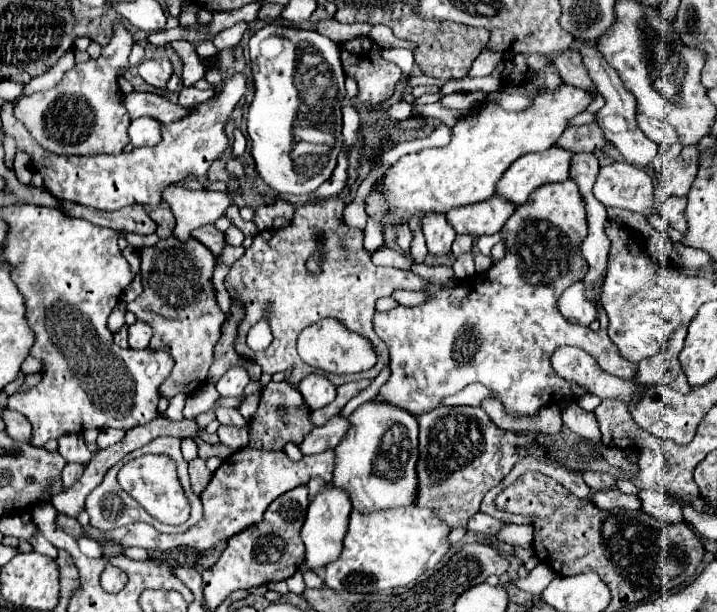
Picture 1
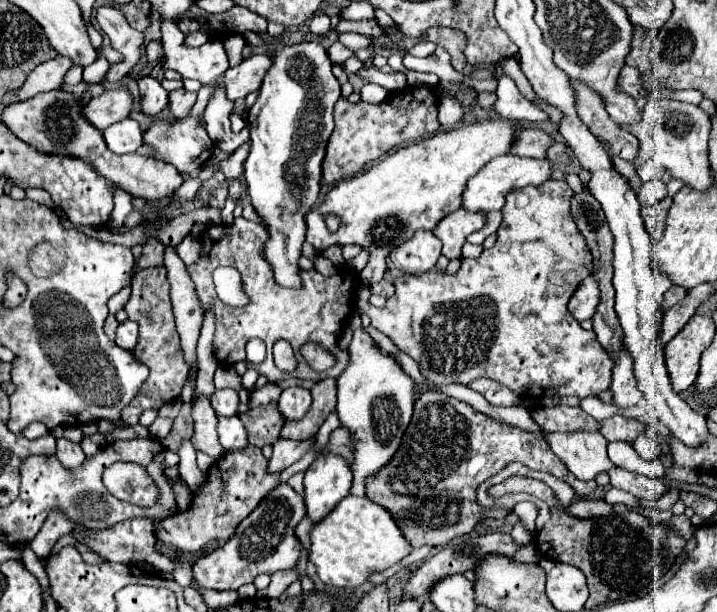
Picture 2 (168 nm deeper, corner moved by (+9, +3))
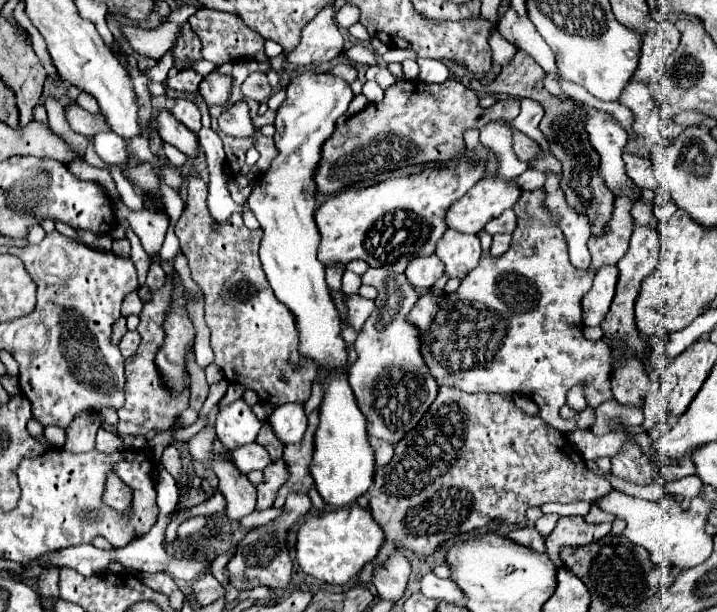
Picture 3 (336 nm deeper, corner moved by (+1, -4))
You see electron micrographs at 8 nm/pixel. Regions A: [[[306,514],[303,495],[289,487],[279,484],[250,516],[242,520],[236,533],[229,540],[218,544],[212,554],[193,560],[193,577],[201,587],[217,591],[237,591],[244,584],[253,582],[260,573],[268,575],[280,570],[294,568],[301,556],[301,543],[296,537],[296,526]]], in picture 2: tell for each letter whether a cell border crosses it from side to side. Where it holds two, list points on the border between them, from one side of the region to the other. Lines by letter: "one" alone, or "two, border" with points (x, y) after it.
A: one

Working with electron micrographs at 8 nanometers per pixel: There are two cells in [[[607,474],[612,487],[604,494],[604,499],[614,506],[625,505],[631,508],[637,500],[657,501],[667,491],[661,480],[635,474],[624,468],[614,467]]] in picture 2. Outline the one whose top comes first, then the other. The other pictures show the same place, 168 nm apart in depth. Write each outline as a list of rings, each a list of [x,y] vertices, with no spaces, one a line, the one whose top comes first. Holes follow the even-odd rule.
[[[614,467],[607,474],[613,488],[620,488],[633,494],[637,500],[657,501],[667,491],[666,485],[661,480],[635,474],[624,468]]]
[[[611,487],[606,494],[604,494],[604,499],[608,504],[616,505],[625,505],[629,508],[636,505],[638,502],[633,494],[630,494],[622,489],[617,489]]]

